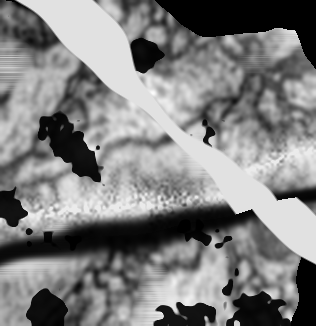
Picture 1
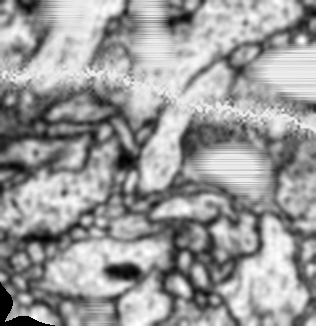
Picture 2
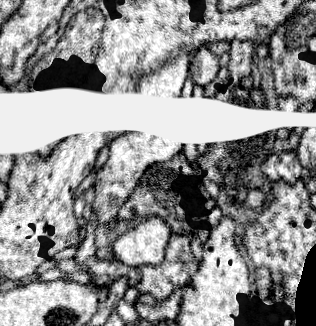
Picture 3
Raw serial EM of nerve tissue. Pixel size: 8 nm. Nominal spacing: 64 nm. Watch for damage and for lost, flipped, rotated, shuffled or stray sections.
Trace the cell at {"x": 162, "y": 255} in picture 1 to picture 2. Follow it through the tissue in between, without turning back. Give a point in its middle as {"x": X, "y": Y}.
{"x": 229, "y": 240}

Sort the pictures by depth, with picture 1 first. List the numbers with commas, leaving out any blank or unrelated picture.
1, 2, 3

